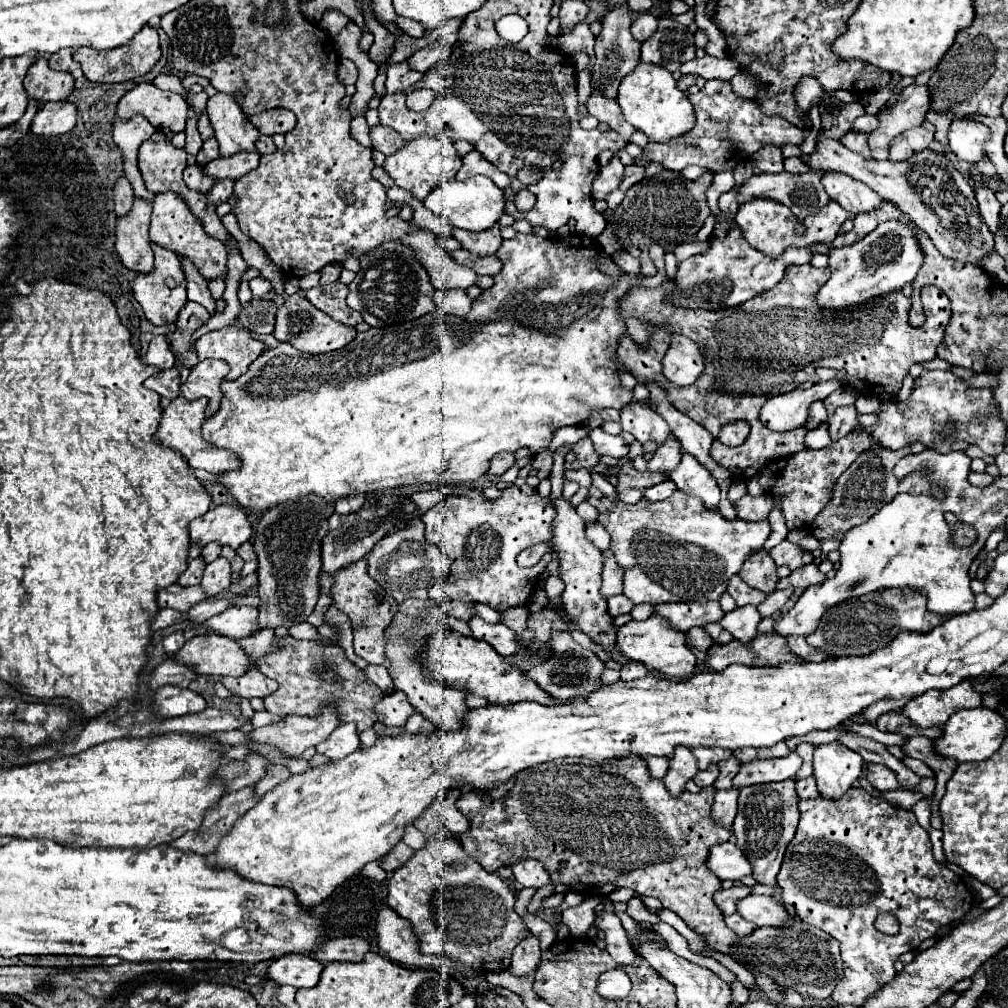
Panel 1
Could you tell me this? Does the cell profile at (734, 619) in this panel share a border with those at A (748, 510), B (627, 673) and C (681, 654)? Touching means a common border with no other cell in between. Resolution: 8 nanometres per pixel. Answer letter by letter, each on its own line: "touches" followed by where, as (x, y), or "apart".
A: apart
B: apart
C: apart

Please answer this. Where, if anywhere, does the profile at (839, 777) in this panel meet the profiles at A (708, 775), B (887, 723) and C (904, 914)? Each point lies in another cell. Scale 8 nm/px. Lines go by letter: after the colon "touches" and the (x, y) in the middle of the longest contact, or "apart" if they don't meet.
A: apart
B: apart
C: touches (834, 799)

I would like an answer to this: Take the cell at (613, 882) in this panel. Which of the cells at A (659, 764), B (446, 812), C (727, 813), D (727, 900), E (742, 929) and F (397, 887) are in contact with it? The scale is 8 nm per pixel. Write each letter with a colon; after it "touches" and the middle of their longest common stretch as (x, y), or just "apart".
A: touches (649, 772)
B: touches (463, 814)
C: touches (712, 818)
D: touches (716, 905)
E: touches (731, 928)
F: touches (474, 857)

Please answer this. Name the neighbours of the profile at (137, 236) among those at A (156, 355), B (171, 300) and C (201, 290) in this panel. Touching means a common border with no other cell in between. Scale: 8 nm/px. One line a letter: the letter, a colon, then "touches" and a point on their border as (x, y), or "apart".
A: apart
B: touches (153, 260)
C: apart

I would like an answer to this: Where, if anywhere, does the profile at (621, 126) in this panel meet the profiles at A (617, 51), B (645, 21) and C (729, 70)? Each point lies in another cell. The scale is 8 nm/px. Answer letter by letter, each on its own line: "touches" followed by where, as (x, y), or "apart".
A: touches (606, 97)
B: apart
C: apart

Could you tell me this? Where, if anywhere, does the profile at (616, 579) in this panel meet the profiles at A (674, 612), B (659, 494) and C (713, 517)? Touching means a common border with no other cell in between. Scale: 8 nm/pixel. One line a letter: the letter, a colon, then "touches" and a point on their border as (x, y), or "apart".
A: apart
B: apart
C: touches (620, 566)

